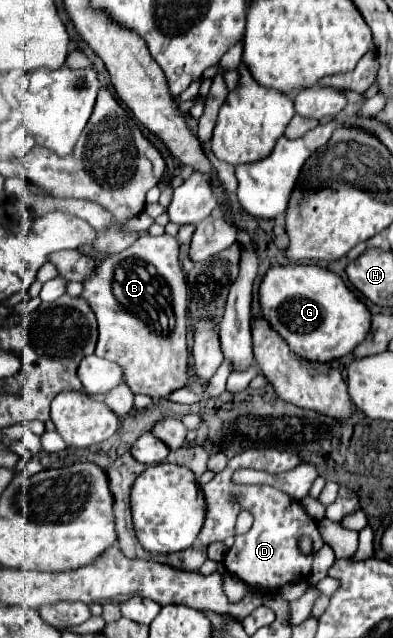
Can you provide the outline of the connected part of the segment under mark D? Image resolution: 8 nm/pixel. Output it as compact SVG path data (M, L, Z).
M246 449L234 459L230 459L224 471L214 475L210 483L202 485L202 493L206 499L206 519L192 547L208 546L214 542L223 541L223 538L234 537L238 513L250 511L254 515L254 525L246 535L236 537L236 543L224 555L224 565L232 575L242 579L246 585L274 589L290 581L300 581L304 575L310 575L314 555L300 553L298 549L300 535L306 533L312 537L314 551L318 551L324 545L324 541L316 521L304 511L300 501L290 499L286 493L272 487L254 487L254 485L244 487L244 485L234 485L230 481L236 469L252 467L252 461L274 461L274 469L292 469L302 465L302 459L298 455L288 451L278 451L278 449Z

